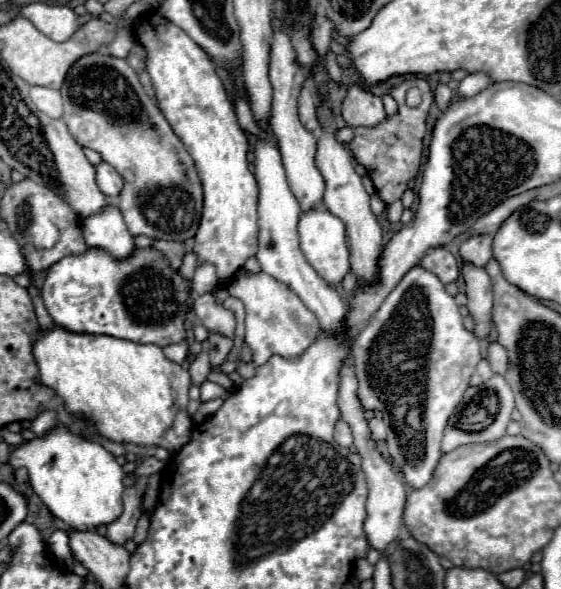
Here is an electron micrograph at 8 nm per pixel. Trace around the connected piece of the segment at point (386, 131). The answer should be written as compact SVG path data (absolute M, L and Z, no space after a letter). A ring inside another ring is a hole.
M407 78L407 80L391 86L389 92L399 104L397 114L387 116L387 120L383 120L383 124L377 124L375 128L355 128L355 138L349 142L349 148L355 156L355 160L361 166L365 166L365 170L369 170L375 190L385 204L399 200L401 194L407 190L407 182L413 176L417 176L417 172L419 172L421 152L423 152L423 136L425 136L425 118L427 118L431 102L433 102L433 92L423 78ZM411 86L417 86L423 92L423 102L417 108L409 108L405 104L405 92Z

